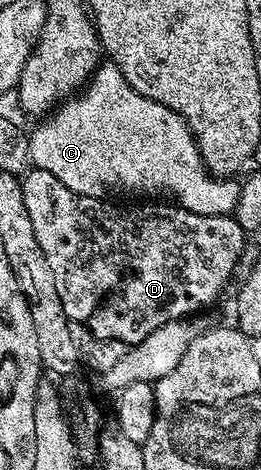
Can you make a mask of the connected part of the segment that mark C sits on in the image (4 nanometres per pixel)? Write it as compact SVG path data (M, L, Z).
M112 64L99 65L81 92L65 99L49 117L39 122L42 123L34 131L31 129L28 134L31 163L39 170L52 172L52 176L56 176L56 180L60 180L60 184L64 184L64 188L72 188L72 192L76 192L80 196L106 198L107 196L118 196L114 194L146 193L146 196L153 196L158 200L173 200L177 205L183 206L188 212L233 215L234 205L238 202L239 183L237 181L234 183L234 180L219 180L215 175L211 174L204 163L202 163L202 157L198 151L198 143L194 140L194 133L186 127L185 120L176 112L172 112L172 108L168 108L164 104L160 104L156 100L136 92L136 88L132 88L132 84L128 84L128 80L122 75L120 68L116 68Z

